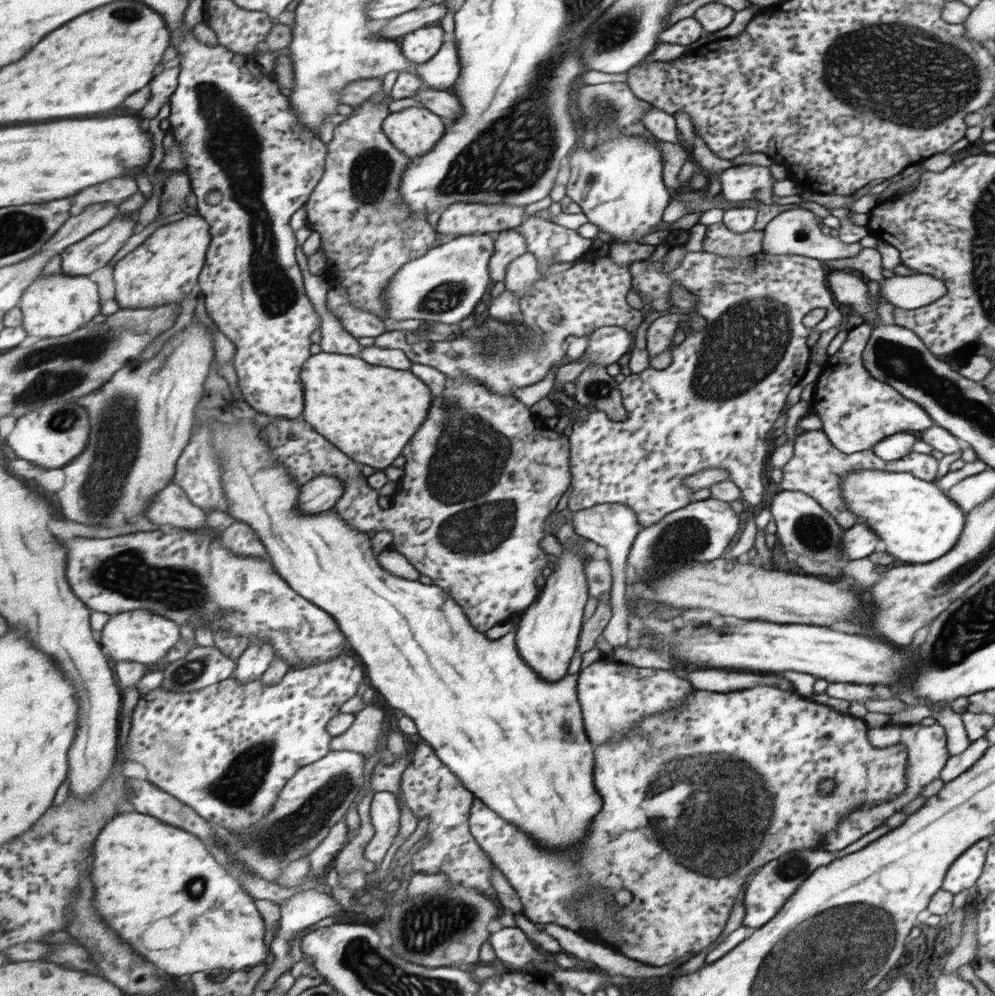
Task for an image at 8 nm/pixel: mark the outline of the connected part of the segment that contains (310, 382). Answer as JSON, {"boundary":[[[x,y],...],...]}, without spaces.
{"boundary":[[[322,350],[302,368],[305,386],[305,420],[355,462],[372,468],[391,466],[427,420],[431,390],[413,372],[373,366],[361,358]]]}

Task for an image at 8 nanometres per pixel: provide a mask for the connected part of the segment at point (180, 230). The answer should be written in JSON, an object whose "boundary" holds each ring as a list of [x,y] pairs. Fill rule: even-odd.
{"boundary":[[[201,215],[186,217],[159,227],[137,248],[125,255],[114,270],[119,308],[147,308],[180,302],[197,286],[213,241],[210,225]]]}

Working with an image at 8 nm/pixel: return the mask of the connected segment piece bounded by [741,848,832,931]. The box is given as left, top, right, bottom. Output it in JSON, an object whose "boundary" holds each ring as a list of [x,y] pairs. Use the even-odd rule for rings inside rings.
{"boundary":[[[821,848],[801,852],[793,850],[785,856],[779,856],[779,860],[771,860],[771,864],[759,868],[759,872],[750,875],[751,884],[747,884],[747,892],[743,894],[745,914],[743,914],[741,925],[752,931],[774,919],[774,916],[786,905],[786,900],[794,894],[803,880],[816,868],[829,864],[832,861],[831,858],[831,854]]]}

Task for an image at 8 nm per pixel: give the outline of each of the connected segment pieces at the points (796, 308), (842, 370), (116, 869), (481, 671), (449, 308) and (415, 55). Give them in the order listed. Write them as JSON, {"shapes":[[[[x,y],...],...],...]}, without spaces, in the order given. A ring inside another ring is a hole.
{"shapes":[[[[684,250],[684,256],[677,266],[663,273],[664,260],[665,256],[649,264],[633,261],[628,266],[633,276],[632,290],[637,291],[642,301],[649,302],[653,310],[666,310],[670,288],[676,282],[694,296],[695,305],[691,311],[707,320],[705,328],[701,332],[691,329],[683,341],[674,346],[672,340],[677,330],[678,313],[667,311],[666,315],[653,320],[647,327],[645,350],[648,360],[669,349],[670,363],[659,370],[648,366],[640,373],[626,376],[617,385],[627,413],[623,422],[609,420],[606,413],[603,413],[603,422],[587,416],[573,424],[569,437],[573,473],[569,511],[593,508],[604,503],[619,504],[631,508],[641,529],[655,524],[670,512],[686,507],[693,493],[682,484],[682,480],[697,475],[703,469],[727,469],[727,478],[741,492],[741,501],[749,506],[761,502],[763,484],[759,480],[763,458],[769,446],[767,434],[785,406],[787,392],[807,372],[809,352],[803,352],[807,350],[805,340],[811,332],[825,332],[837,324],[841,325],[841,320],[846,319],[833,306],[832,292],[825,288],[825,270],[819,260],[794,254],[767,254],[763,251],[729,258],[710,252]],[[815,308],[823,308],[824,317],[812,328],[805,328],[801,320],[809,310]]],[[[862,323],[846,331],[846,338],[839,349],[833,355],[827,355],[821,366],[820,373],[814,384],[814,391],[809,406],[813,409],[813,414],[821,421],[821,430],[826,434],[833,445],[840,452],[852,454],[853,452],[867,451],[881,439],[895,435],[898,432],[910,430],[923,430],[933,425],[927,413],[913,400],[907,400],[891,385],[883,381],[875,380],[873,375],[865,367],[862,353],[870,338],[870,326]]],[[[129,812],[129,814],[119,814],[117,818],[111,820],[111,824],[107,824],[107,828],[101,832],[99,840],[95,842],[95,862],[93,862],[93,880],[95,880],[95,908],[97,912],[103,916],[103,920],[115,930],[119,932],[127,944],[133,946],[133,950],[141,956],[145,956],[147,960],[155,962],[159,968],[163,968],[167,974],[175,974],[175,976],[185,976],[185,974],[195,974],[195,972],[205,972],[205,970],[215,970],[215,968],[225,968],[231,972],[241,972],[243,970],[257,968],[261,964],[266,964],[265,958],[269,956],[267,944],[265,944],[265,920],[261,918],[257,906],[255,906],[255,898],[252,897],[242,881],[232,872],[227,872],[225,866],[221,866],[215,858],[205,848],[206,843],[201,842],[197,836],[169,826],[153,816],[147,814],[139,814],[139,812]]],[[[215,419],[213,429],[215,429],[214,447],[219,451],[219,459],[222,464],[222,483],[225,489],[226,498],[230,506],[230,516],[237,521],[243,521],[256,530],[262,543],[266,546],[269,559],[272,565],[283,578],[301,596],[307,596],[307,600],[319,605],[319,608],[331,613],[339,623],[341,630],[348,637],[350,651],[356,655],[366,669],[367,679],[383,696],[384,700],[393,709],[397,709],[400,715],[410,716],[418,726],[418,734],[433,748],[435,756],[441,759],[459,778],[463,784],[475,793],[477,799],[481,799],[489,805],[495,812],[498,812],[506,821],[511,820],[511,824],[519,824],[523,832],[531,832],[535,840],[539,840],[541,846],[548,849],[571,848],[575,844],[565,844],[565,842],[581,842],[587,834],[587,828],[603,808],[603,798],[597,794],[595,780],[593,780],[593,768],[595,768],[595,744],[589,740],[584,725],[584,714],[582,705],[578,697],[578,673],[568,674],[561,680],[548,681],[540,676],[535,669],[527,664],[518,649],[516,631],[509,631],[505,636],[498,639],[490,639],[486,633],[481,632],[471,622],[467,613],[455,600],[453,595],[445,592],[439,586],[429,586],[419,580],[408,580],[387,572],[385,568],[379,566],[376,552],[373,552],[373,542],[367,532],[356,529],[349,524],[337,511],[311,513],[306,515],[298,506],[300,504],[301,488],[296,478],[290,473],[285,465],[280,465],[278,460],[271,456],[268,442],[261,438],[261,428],[257,424],[250,424],[243,420],[245,424],[239,426],[229,426],[223,421]]],[[[475,233],[472,235],[460,235],[459,237],[453,238],[450,241],[437,245],[433,247],[425,256],[422,256],[421,258],[416,258],[415,260],[412,260],[411,262],[408,262],[407,264],[404,264],[402,267],[402,270],[394,276],[394,278],[391,279],[390,284],[388,284],[388,287],[386,288],[386,294],[384,294],[384,299],[386,300],[386,309],[388,312],[391,312],[391,314],[387,314],[389,318],[385,319],[387,321],[391,320],[411,320],[411,318],[416,318],[417,320],[423,320],[425,322],[425,325],[431,321],[435,321],[438,323],[439,328],[441,326],[453,326],[455,328],[461,320],[465,320],[465,318],[469,318],[469,316],[474,315],[478,312],[478,310],[483,306],[483,301],[481,298],[485,296],[485,292],[487,292],[487,288],[489,288],[489,284],[491,284],[491,275],[490,275],[490,262],[491,257],[493,256],[493,253],[496,249],[496,235],[489,234],[489,233]]],[[[436,24],[406,34],[400,43],[405,56],[420,65],[437,55],[447,39],[443,28]]]]}

